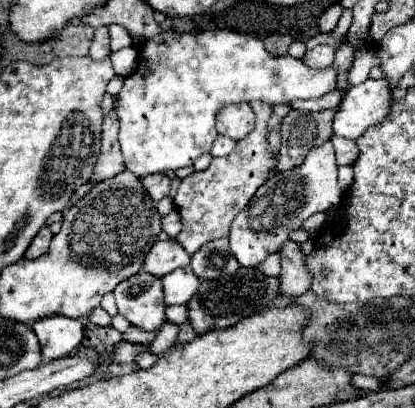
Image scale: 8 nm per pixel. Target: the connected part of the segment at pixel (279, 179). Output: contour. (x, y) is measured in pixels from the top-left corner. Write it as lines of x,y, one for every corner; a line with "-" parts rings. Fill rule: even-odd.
327,141
311,149
305,161
289,171
273,173
251,197
247,207
235,217
229,233
231,253
243,267
257,267
267,255
279,253
289,235
303,227
303,221
319,211
341,203
343,191
337,185
337,163
333,145

